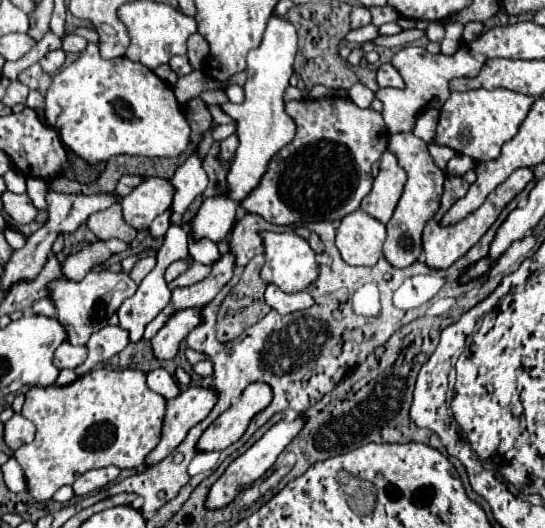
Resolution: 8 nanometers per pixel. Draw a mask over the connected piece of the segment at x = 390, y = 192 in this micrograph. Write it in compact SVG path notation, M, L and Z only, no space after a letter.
M387 150L381 158L379 174L373 180L373 190L361 202L361 210L371 214L373 218L381 220L383 224L389 222L389 218L403 194L405 180L407 180L405 170L399 166L395 154Z

